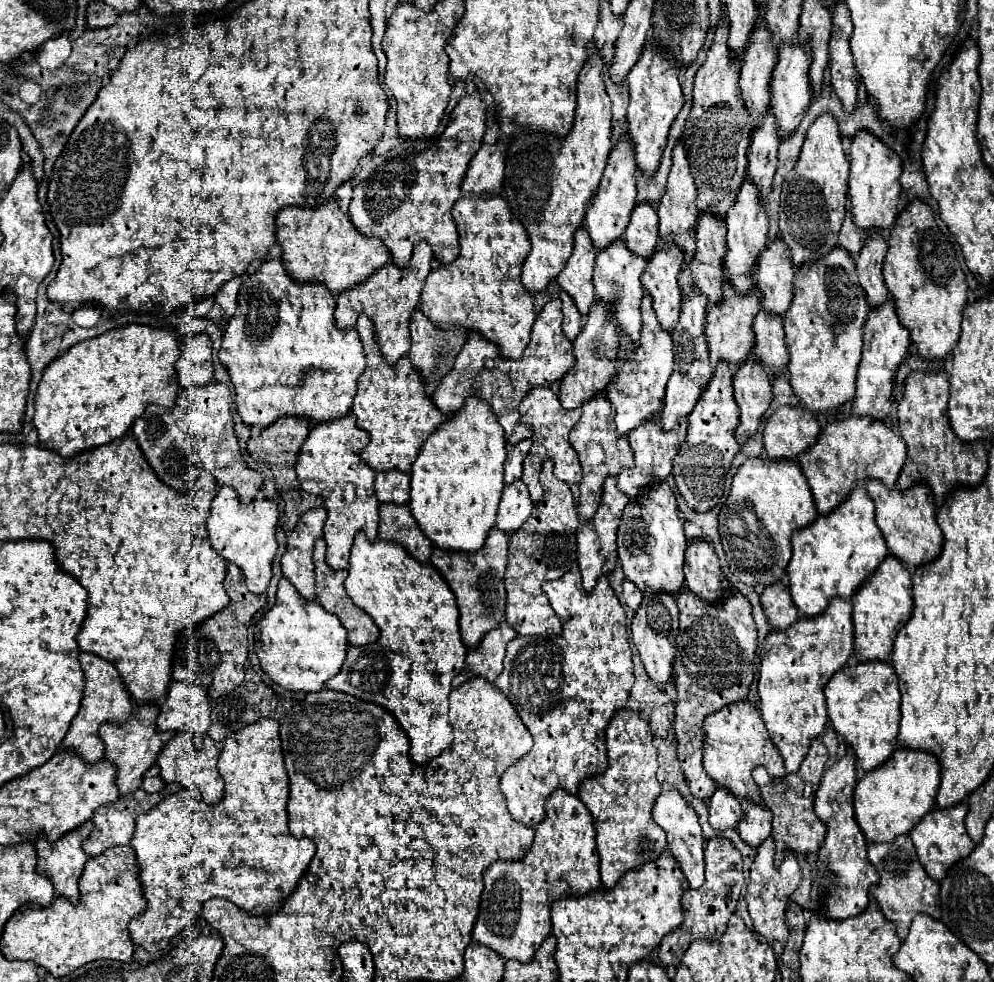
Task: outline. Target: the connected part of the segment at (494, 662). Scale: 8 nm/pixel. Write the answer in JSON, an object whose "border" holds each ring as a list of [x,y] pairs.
{"border":[[[502,621],[498,629],[488,631],[476,647],[470,647],[466,655],[466,667],[470,675],[482,675],[494,683],[494,679],[502,673],[506,643],[512,637],[516,637],[516,631],[506,621]]]}

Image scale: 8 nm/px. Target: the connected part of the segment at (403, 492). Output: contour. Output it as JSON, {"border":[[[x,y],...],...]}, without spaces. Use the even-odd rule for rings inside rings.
{"border":[[[392,469],[376,473],[376,495],[380,503],[408,503],[410,493],[410,475]]]}

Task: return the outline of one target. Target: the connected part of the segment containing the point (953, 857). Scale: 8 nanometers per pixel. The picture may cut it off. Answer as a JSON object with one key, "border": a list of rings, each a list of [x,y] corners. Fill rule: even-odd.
{"border":[[[956,803],[948,809],[932,809],[922,817],[922,821],[916,823],[916,827],[910,831],[910,837],[914,841],[916,853],[928,875],[932,875],[936,881],[944,877],[944,873],[950,869],[952,863],[958,859],[968,857],[968,853],[974,849],[974,841],[970,839],[966,827],[964,827],[964,817],[968,813],[968,803]]]}

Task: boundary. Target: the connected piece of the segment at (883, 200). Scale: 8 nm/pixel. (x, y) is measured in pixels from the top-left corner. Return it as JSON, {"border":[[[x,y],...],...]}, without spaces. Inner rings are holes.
{"border":[[[858,129],[856,137],[852,137],[852,147],[850,147],[848,195],[850,195],[850,213],[856,225],[862,229],[862,235],[870,227],[880,227],[880,229],[892,227],[898,213],[896,207],[902,189],[898,181],[900,173],[902,173],[900,157],[874,133],[870,133],[868,129]]]}

